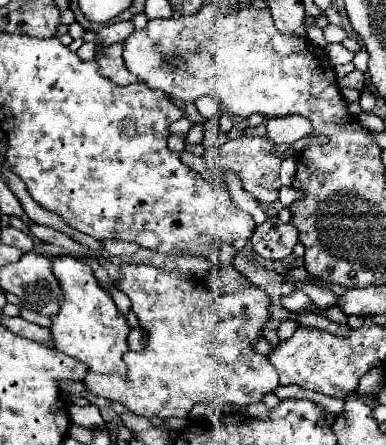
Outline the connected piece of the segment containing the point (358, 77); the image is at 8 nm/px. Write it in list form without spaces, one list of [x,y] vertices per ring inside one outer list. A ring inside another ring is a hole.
[[[353,70],[351,74],[347,74],[345,78],[339,80],[339,86],[347,86],[347,88],[355,88],[355,90],[363,90],[365,88],[365,74],[361,70]]]

